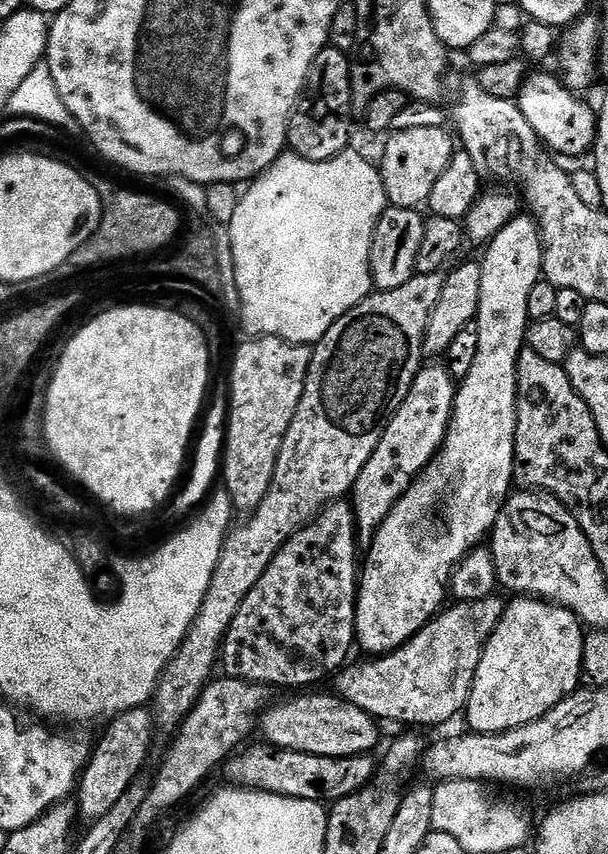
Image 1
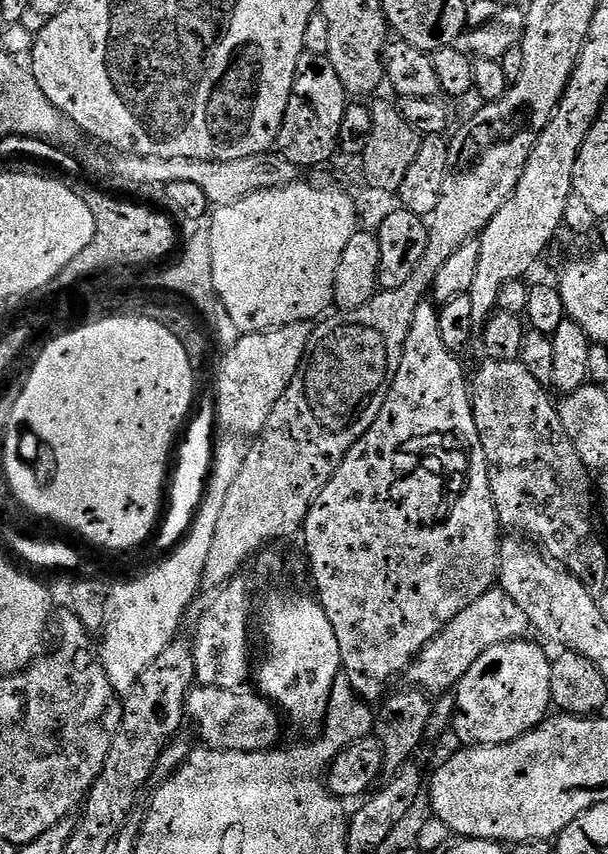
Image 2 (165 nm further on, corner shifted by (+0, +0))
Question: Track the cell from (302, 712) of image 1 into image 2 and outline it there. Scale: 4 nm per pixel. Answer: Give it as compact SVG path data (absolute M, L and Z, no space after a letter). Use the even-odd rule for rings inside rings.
M193 687L188 693L186 716L196 723L205 745L218 752L262 752L279 745L281 713L271 700L255 691L234 688Z

